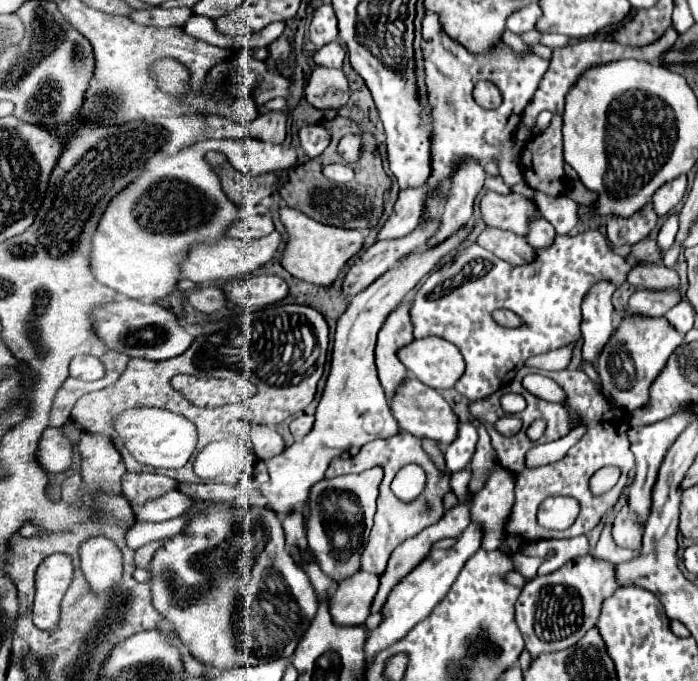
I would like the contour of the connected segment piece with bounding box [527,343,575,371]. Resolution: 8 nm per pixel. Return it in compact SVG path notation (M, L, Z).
M569 343L569 347L561 347L561 349L555 349L555 351L549 351L545 355L537 355L537 357L531 357L527 361L529 367L537 367L537 369L547 369L547 371L559 371L559 369L565 369L571 361L571 355L573 355L573 347L575 343Z

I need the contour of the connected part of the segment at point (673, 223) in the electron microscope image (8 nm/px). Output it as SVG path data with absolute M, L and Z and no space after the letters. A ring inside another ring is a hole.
M669 215L667 221L663 223L663 227L659 229L659 235L657 235L657 245L661 247L661 253L665 255L669 251L669 247L673 245L675 241L675 235L677 235L677 227L679 227L679 221L677 221L677 215Z

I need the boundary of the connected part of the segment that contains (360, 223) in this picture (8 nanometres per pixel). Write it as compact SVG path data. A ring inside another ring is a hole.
M363 133L363 141L365 141L365 147L363 147L361 159L359 159L359 163L353 165L353 169L357 169L357 179L351 181L351 187L337 185L337 183L329 181L327 177L323 179L321 177L323 168L321 157L312 158L306 161L305 165L301 165L301 169L289 171L289 181L281 187L285 204L325 225L351 227L351 229L373 229L383 215L383 195L391 189L391 177L383 171L375 137L371 133ZM317 163L319 163L319 167L315 167ZM301 175L305 175L305 177L301 177ZM317 176L319 176L319 181L315 179Z

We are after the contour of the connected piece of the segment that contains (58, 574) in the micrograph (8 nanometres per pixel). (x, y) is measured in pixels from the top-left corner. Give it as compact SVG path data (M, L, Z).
M63 553L45 557L37 569L37 593L35 593L35 621L51 623L51 629L59 621L59 603L71 585L73 565Z

